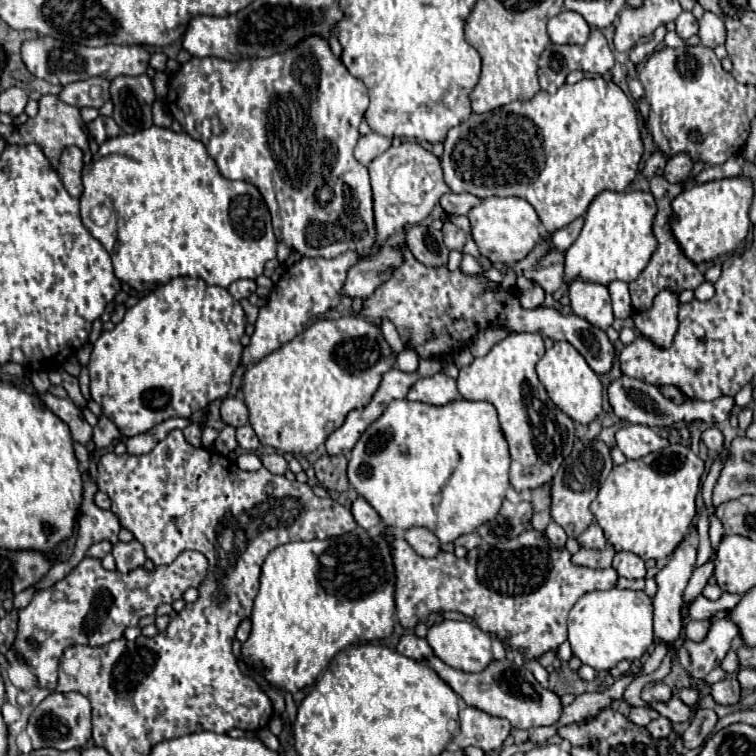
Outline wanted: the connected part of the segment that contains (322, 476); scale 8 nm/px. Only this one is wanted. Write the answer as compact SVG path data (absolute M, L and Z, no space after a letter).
M323 455L319 457L315 463L315 475L319 479L319 483L329 489L329 491L337 491L343 493L349 489L349 479L347 479L347 459L343 455L331 457L331 455Z

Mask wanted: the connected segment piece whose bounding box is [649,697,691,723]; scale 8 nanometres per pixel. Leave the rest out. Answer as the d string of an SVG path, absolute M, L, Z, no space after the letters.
M673 697L667 703L651 703L649 707L653 707L655 711L659 711L663 717L667 717L671 723L685 723L689 719L689 705L685 705L681 699Z

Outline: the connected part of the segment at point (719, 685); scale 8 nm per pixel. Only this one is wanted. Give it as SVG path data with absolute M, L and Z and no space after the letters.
M727 677L711 685L711 695L719 705L735 705L739 701L739 693L741 693L741 687L735 677Z

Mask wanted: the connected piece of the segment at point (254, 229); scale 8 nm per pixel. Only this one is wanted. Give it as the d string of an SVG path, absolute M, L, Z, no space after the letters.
M151 125L149 129L141 129L141 131L135 131L131 135L119 135L115 139L107 139L107 143L103 143L99 147L97 155L93 157L93 161L89 165L85 165L85 169L83 169L83 195L81 195L81 219L83 219L83 225L87 225L87 231L111 255L115 277L119 281L135 287L137 291L143 291L143 289L151 287L151 283L159 283L159 285L167 283L167 275L169 277L201 277L207 285L229 287L237 279L255 279L255 277L263 275L265 263L269 259L275 259L277 239L273 235L269 209L267 209L263 197L259 201L259 195L261 193L257 191L257 187L253 187L247 181L231 181L231 179L225 179L219 173L215 161L209 157L205 145L201 141L193 139L189 133L185 133L185 131L175 133L171 129Z

